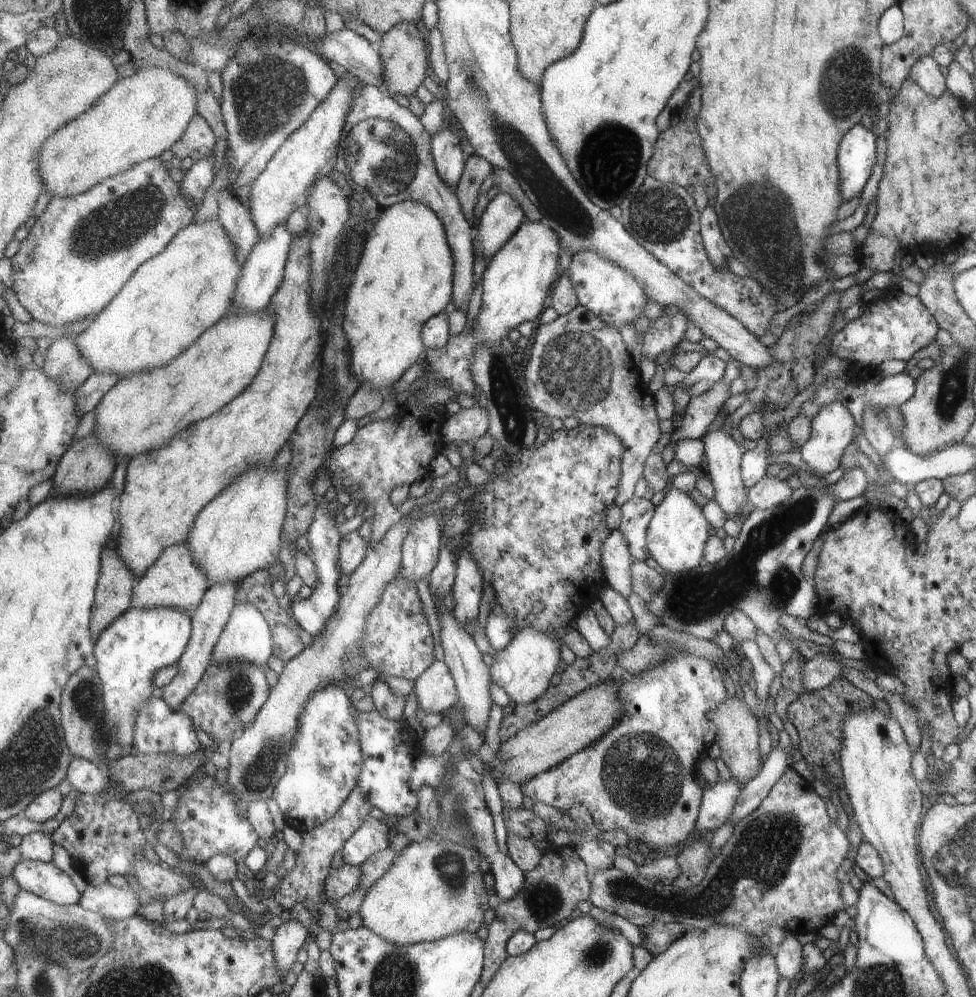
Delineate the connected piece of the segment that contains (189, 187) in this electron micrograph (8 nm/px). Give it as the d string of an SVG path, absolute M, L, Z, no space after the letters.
M213 154L199 160L199 162L193 162L191 170L185 172L185 178L181 182L183 186L183 192L189 200L193 200L193 208L199 204L203 204L203 198L205 198L205 190L213 184L213 178L215 178L215 158Z

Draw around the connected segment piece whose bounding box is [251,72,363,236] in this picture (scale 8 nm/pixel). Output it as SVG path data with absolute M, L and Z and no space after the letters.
M343 72L339 76L337 86L331 90L329 98L309 116L307 124L301 126L301 130L293 132L293 136L281 146L281 150L273 156L273 162L265 168L265 172L251 184L253 186L253 216L255 222L261 228L261 234L269 234L279 222L287 220L287 216L307 206L307 196L311 184L323 176L335 170L339 144L343 138L343 128L347 114L353 110L357 102L357 94L363 86L363 80L353 72Z

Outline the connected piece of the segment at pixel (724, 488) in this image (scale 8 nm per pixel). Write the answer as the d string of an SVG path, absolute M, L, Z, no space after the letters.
M719 418L713 420L713 428L705 432L705 436L701 438L703 440L703 454L705 454L705 462L707 462L707 476L709 480L713 482L713 488L715 488L715 502L725 510L727 518L733 516L745 502L747 502L747 488L741 480L741 448L735 444L735 440L731 438L731 434L727 434L723 430L723 422L717 424Z

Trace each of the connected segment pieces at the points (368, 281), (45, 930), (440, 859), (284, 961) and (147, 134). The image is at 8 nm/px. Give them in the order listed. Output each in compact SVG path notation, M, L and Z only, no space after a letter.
M407 200L407 202L399 202L391 208L383 208L379 220L371 226L369 234L367 234L367 244L365 244L365 250L363 250L363 256L361 256L361 262L359 266L355 268L355 280L351 284L351 288L347 290L347 314L345 314L345 332L349 336L349 342L351 342L351 348L353 348L353 362L351 362L351 374L355 378L361 380L361 386L371 386L375 390L381 390L381 388L389 388L393 384L397 384L401 380L401 376L413 368L413 366L419 366L423 360L425 360L425 354L427 354L427 346L425 346L425 336L423 336L423 330L425 330L425 324L437 316L437 314L443 314L443 310L453 302L453 294L455 294L455 252L453 252L453 246L449 242L449 234L447 234L447 226L445 226L445 220L427 204L423 202L413 202L413 200Z
M29 890L17 894L15 906L9 912L9 924L5 930L5 940L15 948L19 958L43 960L45 964L55 964L65 970L65 974L91 972L95 964L109 952L113 944L113 932L103 914L77 906L61 906L49 902Z
M447 840L411 842L399 852L395 866L369 890L363 906L363 924L403 946L433 942L455 932L477 932L489 910L489 890L481 872L481 852Z
M289 920L285 924L281 924L275 934L273 934L273 944L275 944L275 958L277 958L277 970L285 972L293 968L299 948L307 946L309 940L315 934L311 930L307 930L299 920Z
M147 66L135 72L135 76L121 78L107 94L103 94L93 110L61 128L43 148L43 174L51 196L79 196L103 180L123 174L137 164L153 158L161 158L165 150L171 150L189 124L199 114L201 92L187 76L177 70Z

